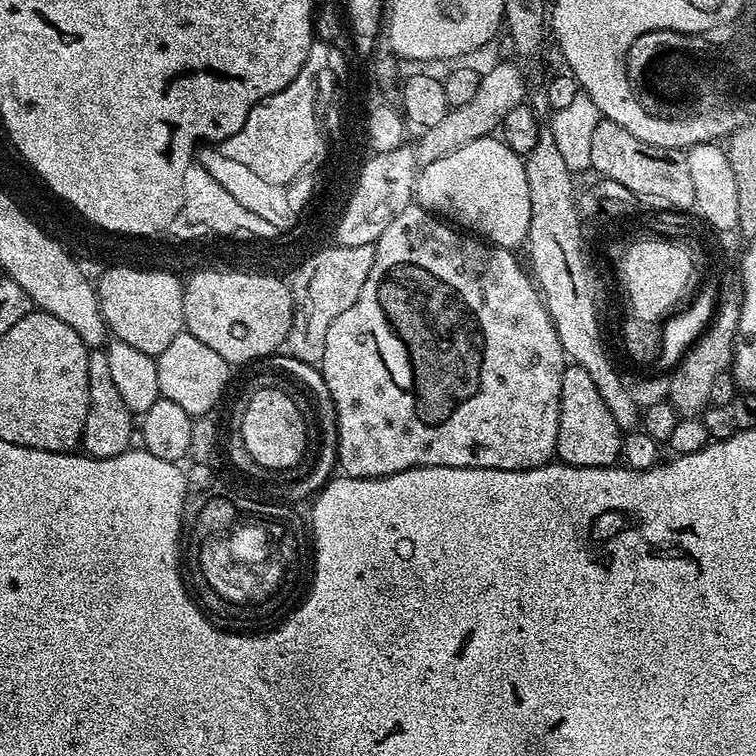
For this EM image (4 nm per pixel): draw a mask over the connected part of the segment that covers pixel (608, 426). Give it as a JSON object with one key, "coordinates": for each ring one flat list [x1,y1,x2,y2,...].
{"coordinates":[[569,363,562,374,555,459,579,468,610,468,621,459,623,447,622,429,614,422,614,414,606,410,594,378,582,365]]}

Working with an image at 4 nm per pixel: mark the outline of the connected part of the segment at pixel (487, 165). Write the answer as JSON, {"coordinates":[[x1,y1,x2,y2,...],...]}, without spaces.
{"coordinates":[[495,135,478,138,423,165,416,174,414,200,419,207,426,208,433,214,439,214,457,225,465,224,468,227,465,229,471,230,477,237,483,238,489,244,495,244,498,248,514,250,518,244,523,245,527,241,532,206,524,160,514,150,510,150,510,146,503,139]]}

